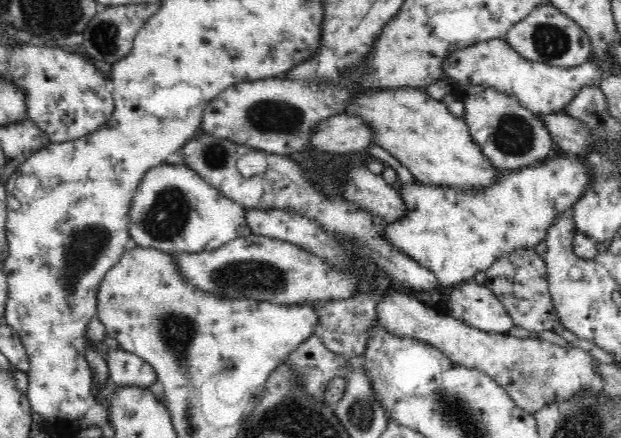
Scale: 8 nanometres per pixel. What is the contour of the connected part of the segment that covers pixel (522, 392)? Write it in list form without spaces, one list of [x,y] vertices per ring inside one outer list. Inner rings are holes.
[[[390,291],[379,302],[377,317],[382,327],[395,336],[420,340],[438,348],[452,362],[490,376],[510,399],[526,412],[535,414],[548,404],[571,400],[579,393],[600,386],[599,372],[591,352],[568,346],[551,344],[546,339],[521,340],[506,333],[485,332],[456,320],[436,304],[425,304],[416,297]]]

